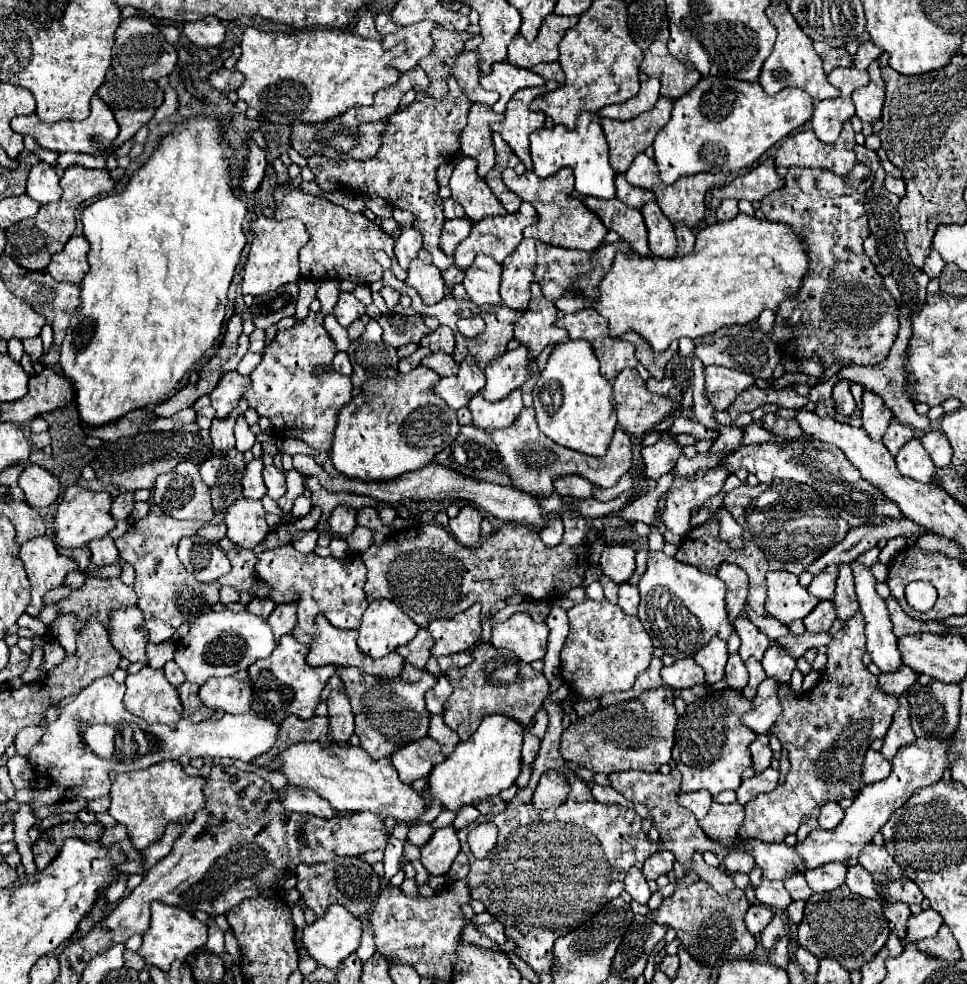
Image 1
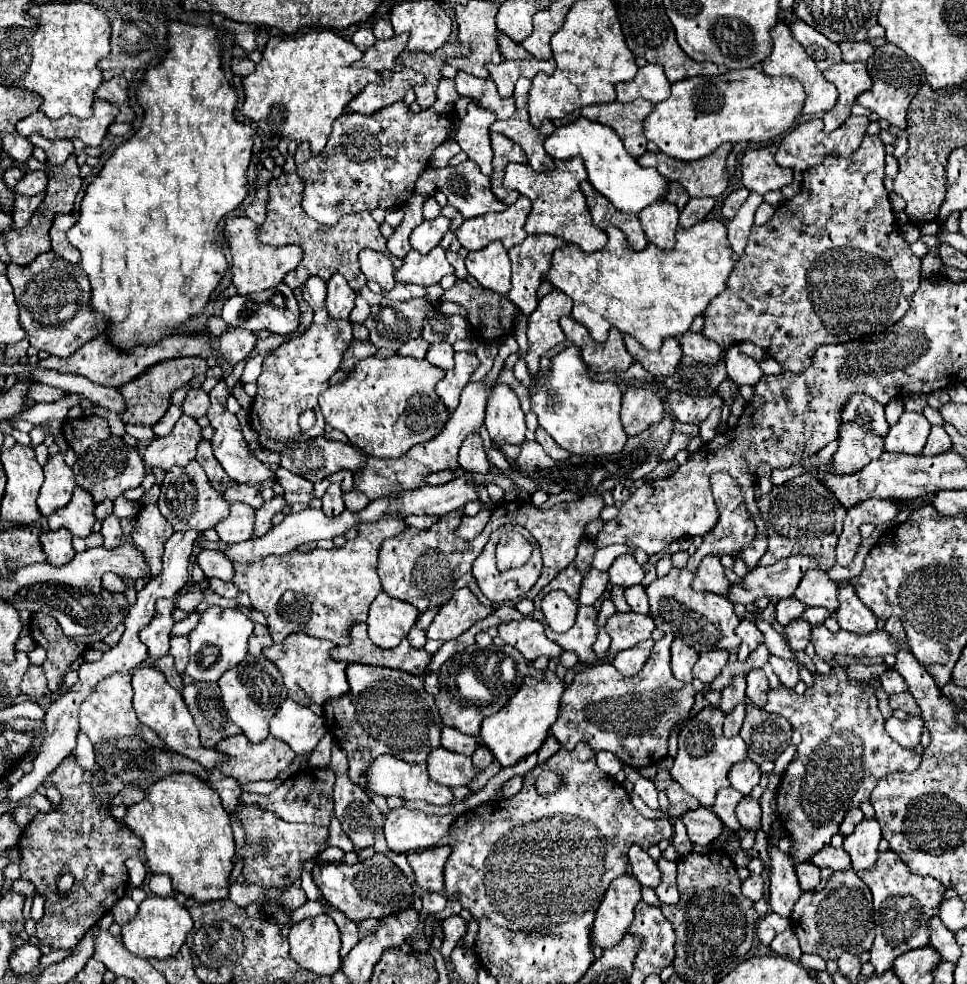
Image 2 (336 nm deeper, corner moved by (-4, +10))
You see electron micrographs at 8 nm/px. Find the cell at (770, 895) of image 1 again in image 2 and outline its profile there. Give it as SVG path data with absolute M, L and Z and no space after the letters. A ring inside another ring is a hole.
M750 875L744 883L742 883L742 893L752 899L752 901L758 901L762 899L764 895L764 881L760 875Z

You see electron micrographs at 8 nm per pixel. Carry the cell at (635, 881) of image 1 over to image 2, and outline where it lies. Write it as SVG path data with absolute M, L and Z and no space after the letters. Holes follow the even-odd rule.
M632 845L628 851L628 861L630 861L634 877L640 881L642 887L652 887L652 889L658 887L662 873L656 861L646 851L642 851L638 845Z

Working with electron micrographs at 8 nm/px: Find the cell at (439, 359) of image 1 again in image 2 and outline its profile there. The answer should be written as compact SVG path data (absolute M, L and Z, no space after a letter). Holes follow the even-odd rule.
M434 343L434 345L430 345L430 349L426 353L426 359L432 365L436 365L436 367L440 367L444 371L454 369L454 349L452 349L450 343Z

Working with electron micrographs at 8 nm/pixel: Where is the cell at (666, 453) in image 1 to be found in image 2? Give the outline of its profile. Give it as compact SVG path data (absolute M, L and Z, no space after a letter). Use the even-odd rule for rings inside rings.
M668 393L666 407L680 423L694 423L700 425L708 413L714 407L722 407L724 401L720 395L708 395L708 397L692 397L692 395L682 395L682 393Z

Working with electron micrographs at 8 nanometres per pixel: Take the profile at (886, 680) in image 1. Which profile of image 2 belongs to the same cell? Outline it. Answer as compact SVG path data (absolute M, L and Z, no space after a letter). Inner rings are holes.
M888 669L888 671L880 677L880 681L882 681L882 687L884 687L884 691L886 691L888 695L908 691L908 689L906 689L906 681L904 681L904 677L902 677L896 669Z

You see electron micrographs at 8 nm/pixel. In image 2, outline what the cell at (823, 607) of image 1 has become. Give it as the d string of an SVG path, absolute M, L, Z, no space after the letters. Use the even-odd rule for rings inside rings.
M796 619L784 627L784 633L794 651L804 651L806 645L810 643L810 623L808 621Z

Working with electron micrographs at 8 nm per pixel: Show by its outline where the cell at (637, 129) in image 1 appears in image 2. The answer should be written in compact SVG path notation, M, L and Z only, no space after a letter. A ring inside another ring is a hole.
M636 99L636 101L626 103L626 105L622 105L618 101L612 101L612 103L604 103L604 105L582 107L580 115L590 119L590 121L612 127L614 133L622 139L626 151L634 159L638 159L640 155L646 153L648 139L644 137L642 121L648 117L652 107L654 105L646 99Z

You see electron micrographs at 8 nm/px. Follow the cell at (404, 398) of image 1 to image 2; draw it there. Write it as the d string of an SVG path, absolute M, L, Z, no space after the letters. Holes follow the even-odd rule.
M392 355L386 359L366 357L358 361L354 371L350 371L342 383L328 387L320 395L320 409L326 423L342 431L348 437L350 445L354 445L356 449L362 449L362 453L370 453L372 457L378 457L378 459L398 459L412 445L430 441L432 437L436 437L436 433L442 431L448 419L448 409L434 393L434 385L442 377L444 377L444 371L440 367L430 365L426 359L412 359L402 355Z

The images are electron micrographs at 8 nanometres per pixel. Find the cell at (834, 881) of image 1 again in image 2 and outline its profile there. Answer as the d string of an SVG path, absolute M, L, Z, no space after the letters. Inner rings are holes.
M796 863L796 875L802 891L814 891L814 887L820 883L820 869L812 863Z

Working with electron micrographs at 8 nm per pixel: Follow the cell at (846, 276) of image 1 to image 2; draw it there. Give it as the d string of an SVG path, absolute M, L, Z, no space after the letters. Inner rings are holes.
M864 135L860 147L850 157L826 157L826 161L822 161L822 165L818 165L816 169L804 171L802 191L794 199L790 199L782 207L778 207L774 217L768 223L764 223L762 227L756 227L756 225L752 227L744 257L740 257L734 271L730 273L730 279L726 281L726 289L718 297L714 297L714 301L710 301L710 305L704 313L702 333L708 339L716 341L722 349L730 347L730 343L750 341L750 343L762 347L770 357L774 357L782 365L782 369L802 373L812 363L812 353L818 345L846 343L846 341L860 339L864 335L882 333L884 329L888 329L890 325L900 321L902 315L910 307L908 295L918 289L920 277L922 277L920 275L920 259L912 253L910 245L904 241L904 237L900 233L900 225L898 225L896 215L888 201L888 191L884 189L884 143L882 143L880 135Z

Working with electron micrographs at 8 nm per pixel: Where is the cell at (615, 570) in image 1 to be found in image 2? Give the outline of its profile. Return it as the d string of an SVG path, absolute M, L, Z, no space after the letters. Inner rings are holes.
M626 553L626 555L620 555L612 567L608 569L608 575L610 575L610 583L612 585L620 585L620 587L632 587L632 585L638 585L642 583L644 579L644 571L642 567L636 563L636 559Z

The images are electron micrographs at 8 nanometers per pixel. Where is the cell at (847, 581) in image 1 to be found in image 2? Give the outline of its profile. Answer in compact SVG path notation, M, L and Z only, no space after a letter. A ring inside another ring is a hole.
M846 585L838 591L838 601L840 601L840 607L836 611L836 617L838 617L840 629L856 635L866 635L876 629L874 613L866 605L862 605L852 585Z

